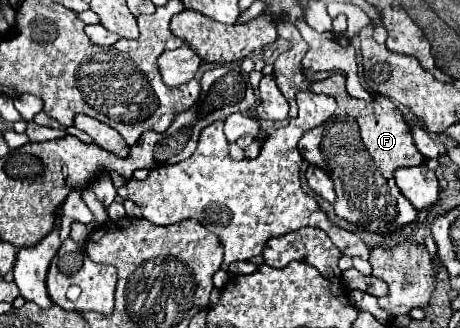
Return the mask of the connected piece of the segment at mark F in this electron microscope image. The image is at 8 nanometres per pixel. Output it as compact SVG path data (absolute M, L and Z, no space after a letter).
M279 21L277 31L279 37L291 41L291 49L277 57L273 69L273 77L291 105L289 117L295 117L295 93L299 91L327 93L335 97L339 105L339 109L327 123L317 125L299 139L299 151L303 159L311 165L323 167L323 171L327 171L335 183L335 213L351 223L357 223L381 235L391 233L391 229L399 229L407 223L413 223L417 219L417 209L399 193L399 187L393 179L393 171L399 167L421 165L423 155L415 145L411 129L405 123L399 107L383 95L377 95L373 101L361 101L351 97L345 89L343 73L333 73L325 81L307 81L299 61L305 53L297 51L305 49L305 39L301 37L299 29L289 21Z

